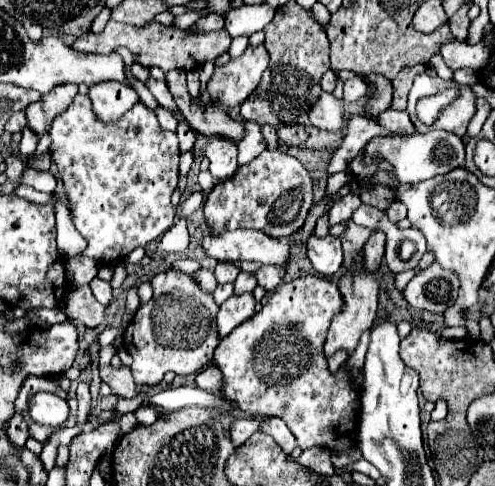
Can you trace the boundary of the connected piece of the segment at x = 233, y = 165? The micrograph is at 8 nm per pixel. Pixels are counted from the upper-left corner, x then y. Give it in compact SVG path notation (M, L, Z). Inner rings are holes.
M225 137L215 139L207 145L205 155L211 161L211 165L209 165L211 175L219 181L227 179L229 175L233 175L237 171L237 145L235 145L235 141L229 141Z

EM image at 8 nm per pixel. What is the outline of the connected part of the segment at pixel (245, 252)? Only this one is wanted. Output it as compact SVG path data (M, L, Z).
M235 229L213 235L207 231L201 241L205 253L217 261L241 263L261 261L267 265L287 265L289 245L255 229Z

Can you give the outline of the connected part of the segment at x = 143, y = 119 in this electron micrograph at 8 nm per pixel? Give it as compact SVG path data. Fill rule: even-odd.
M77 95L65 113L57 115L51 125L51 149L49 155L55 165L59 165L59 175L63 179L67 199L71 203L71 217L77 231L87 239L85 257L97 259L103 265L123 259L135 249L145 247L165 233L173 225L175 207L171 205L171 193L177 187L179 175L179 143L177 135L161 129L155 113L147 109L141 101L129 109L121 121L105 125L93 113L87 95Z

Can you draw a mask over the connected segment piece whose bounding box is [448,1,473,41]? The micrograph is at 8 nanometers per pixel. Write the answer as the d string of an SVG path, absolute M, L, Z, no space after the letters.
M472 1L465 3L460 9L448 20L452 35L458 41L465 41L468 35L469 22L466 22L466 14L473 5Z

